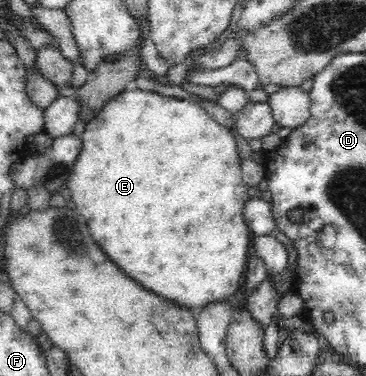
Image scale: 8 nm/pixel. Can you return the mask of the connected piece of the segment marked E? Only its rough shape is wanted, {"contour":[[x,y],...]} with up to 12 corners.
{"contour":[[128,88],[65,186],[144,288],[242,286],[251,197],[198,103]]}

